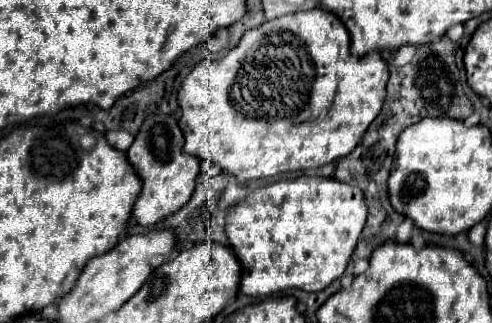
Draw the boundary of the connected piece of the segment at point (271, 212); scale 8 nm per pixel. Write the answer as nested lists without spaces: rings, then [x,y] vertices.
[[[299,176],[291,180],[279,180],[265,188],[247,194],[245,200],[235,204],[227,214],[225,234],[233,252],[237,254],[243,274],[241,274],[241,294],[259,296],[271,294],[287,288],[301,288],[307,292],[319,292],[337,280],[357,246],[367,220],[367,202],[357,186],[339,182],[335,178],[319,176]]]

